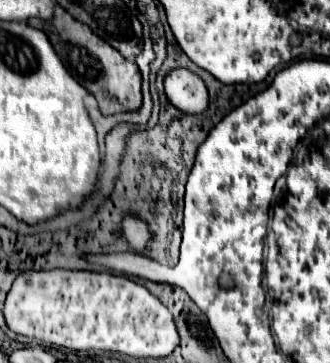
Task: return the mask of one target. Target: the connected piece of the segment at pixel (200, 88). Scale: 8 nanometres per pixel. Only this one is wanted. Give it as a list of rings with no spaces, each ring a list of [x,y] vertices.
[[[175,68],[163,78],[169,102],[183,114],[199,114],[209,106],[209,92],[205,82],[187,68]]]

